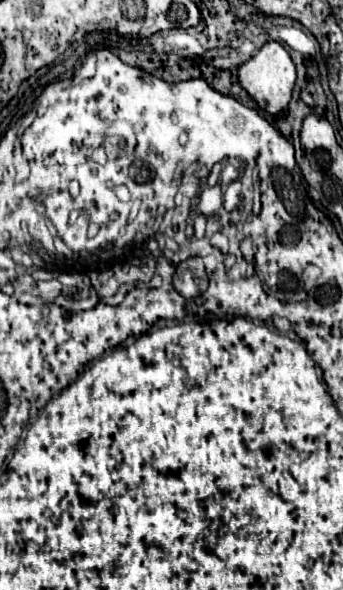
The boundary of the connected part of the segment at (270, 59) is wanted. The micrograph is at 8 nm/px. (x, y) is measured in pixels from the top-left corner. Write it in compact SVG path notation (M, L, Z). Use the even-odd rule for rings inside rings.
M266 42L248 62L238 68L240 86L270 114L282 112L292 96L292 88L296 82L296 66L280 42Z

